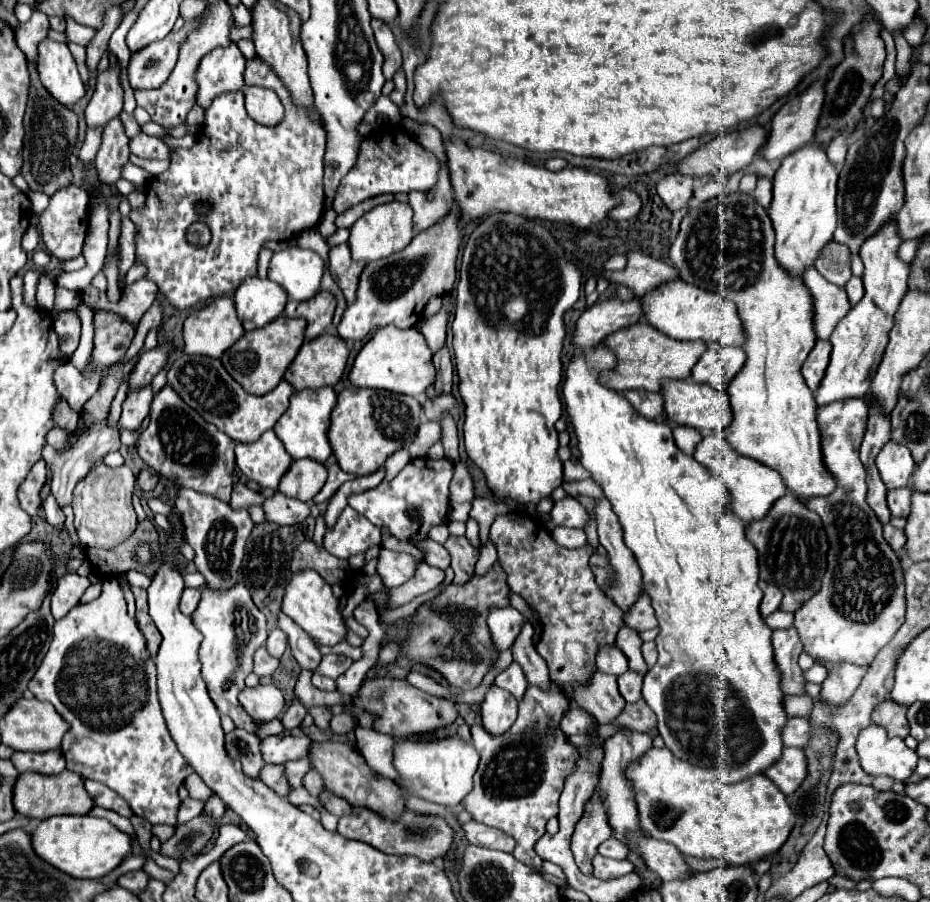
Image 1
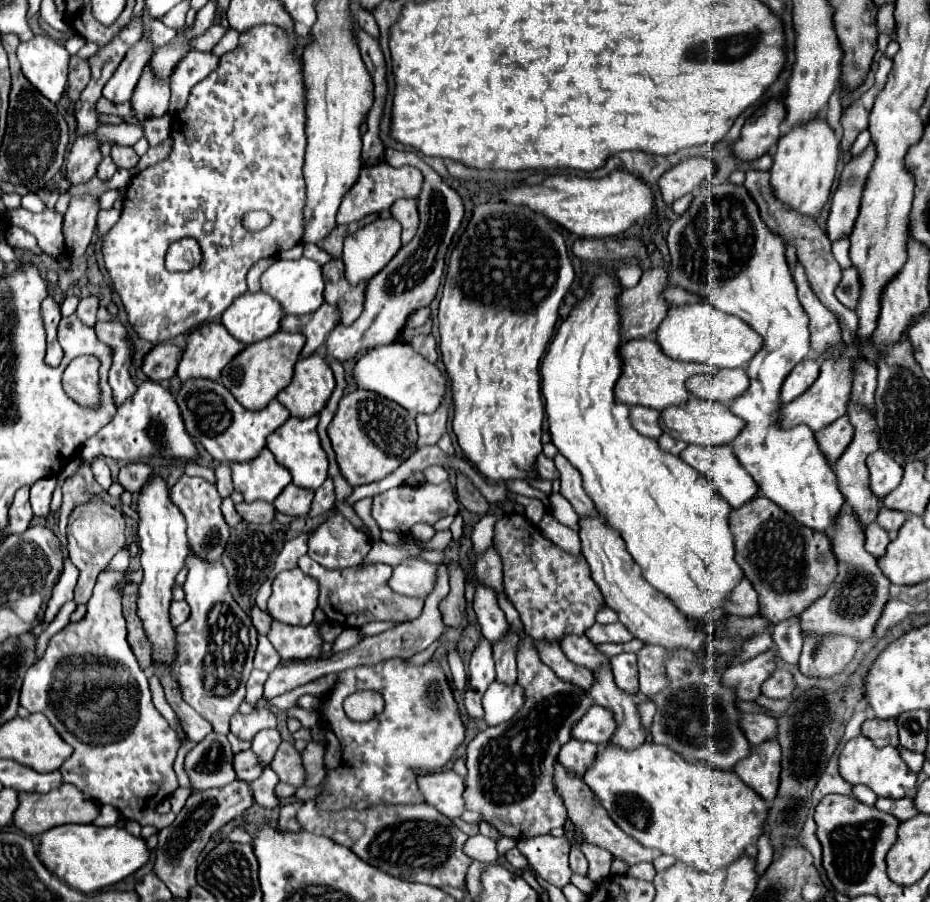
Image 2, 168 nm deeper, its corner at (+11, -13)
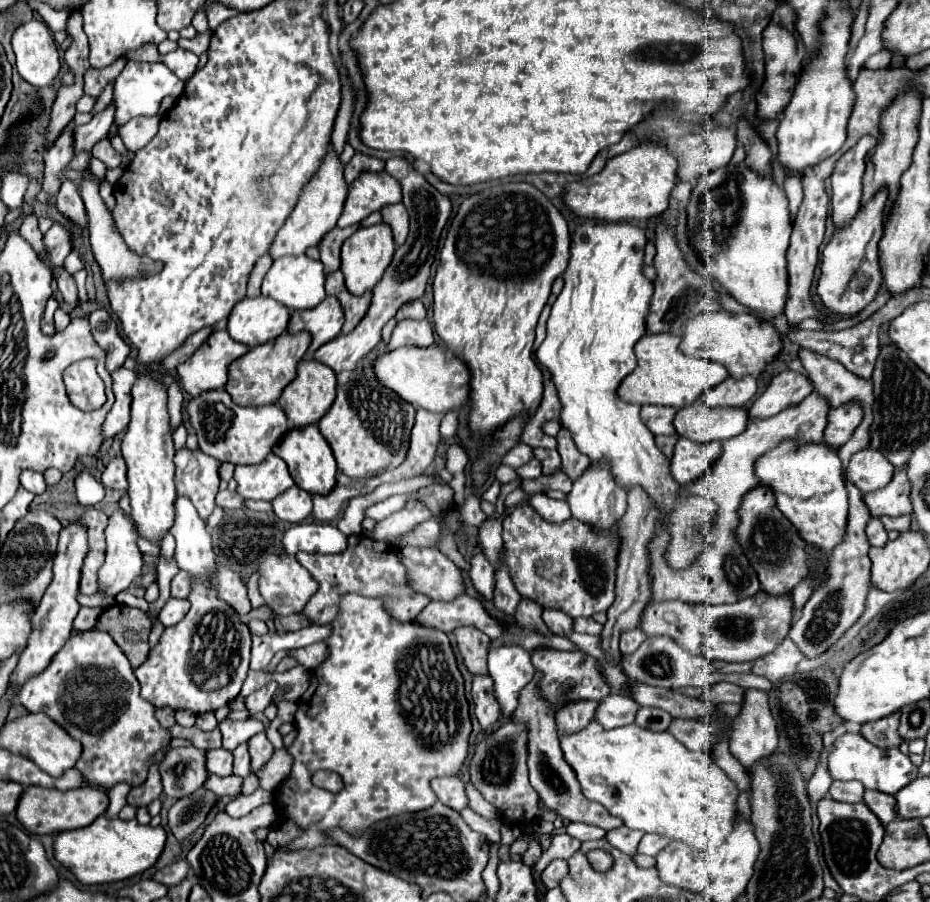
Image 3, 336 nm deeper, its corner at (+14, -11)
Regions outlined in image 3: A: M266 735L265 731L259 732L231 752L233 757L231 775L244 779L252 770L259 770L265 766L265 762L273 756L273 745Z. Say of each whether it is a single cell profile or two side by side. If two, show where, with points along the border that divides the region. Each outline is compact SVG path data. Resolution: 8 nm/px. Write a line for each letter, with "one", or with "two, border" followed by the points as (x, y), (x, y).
A: two, border (247, 743), (246, 753), (249, 756), (249, 766), (252, 769)

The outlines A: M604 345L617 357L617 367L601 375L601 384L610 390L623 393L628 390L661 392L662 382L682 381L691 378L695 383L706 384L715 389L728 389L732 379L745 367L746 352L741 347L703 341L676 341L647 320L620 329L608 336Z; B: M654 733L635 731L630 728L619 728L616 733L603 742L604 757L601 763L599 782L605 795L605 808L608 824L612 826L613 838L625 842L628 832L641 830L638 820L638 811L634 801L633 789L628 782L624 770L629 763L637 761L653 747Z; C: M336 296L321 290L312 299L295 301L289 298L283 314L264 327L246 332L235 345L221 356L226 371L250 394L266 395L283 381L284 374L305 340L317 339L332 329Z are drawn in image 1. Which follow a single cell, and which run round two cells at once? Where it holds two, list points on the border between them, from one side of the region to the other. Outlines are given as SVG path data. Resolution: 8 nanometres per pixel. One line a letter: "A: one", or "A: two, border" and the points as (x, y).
A: two, border (707, 344), (705, 351), (691, 367), (691, 377)
B: one
C: two, border (283, 314), (291, 317), (301, 317), (304, 320), (306, 323), (304, 327), (305, 339)

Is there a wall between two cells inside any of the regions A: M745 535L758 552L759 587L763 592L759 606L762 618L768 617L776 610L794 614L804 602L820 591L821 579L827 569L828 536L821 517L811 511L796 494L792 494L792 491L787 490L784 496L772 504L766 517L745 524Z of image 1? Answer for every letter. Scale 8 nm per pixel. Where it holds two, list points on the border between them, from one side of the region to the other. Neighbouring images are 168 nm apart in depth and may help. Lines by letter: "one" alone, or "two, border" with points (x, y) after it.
A: two, border (760, 579), (773, 583), (781, 592), (782, 598), (778, 605), (779, 609)

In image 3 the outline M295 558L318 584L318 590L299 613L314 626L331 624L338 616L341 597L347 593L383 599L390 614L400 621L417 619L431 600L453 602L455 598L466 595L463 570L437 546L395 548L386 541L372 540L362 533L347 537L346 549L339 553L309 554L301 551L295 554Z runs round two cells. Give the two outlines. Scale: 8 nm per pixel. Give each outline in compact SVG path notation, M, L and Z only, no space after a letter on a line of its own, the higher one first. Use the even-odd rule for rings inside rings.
M362 533L347 537L346 549L339 553L297 552L295 558L318 584L318 590L299 614L308 618L314 626L331 624L338 616L341 597L347 593L356 593L365 598L383 599L390 614L400 621L417 619L422 609L431 602L431 598L413 587L407 567L399 558L399 549L386 541L372 540Z
M405 546L399 549L399 558L407 567L410 581L417 591L429 595L431 600L453 602L455 598L466 595L463 570L453 562L449 555L444 555L435 547Z

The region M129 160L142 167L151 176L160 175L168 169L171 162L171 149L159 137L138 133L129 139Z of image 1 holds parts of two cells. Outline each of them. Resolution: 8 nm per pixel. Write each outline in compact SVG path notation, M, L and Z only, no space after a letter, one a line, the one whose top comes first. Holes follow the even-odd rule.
M138 133L129 139L130 154L144 159L167 159L171 158L171 149L159 137Z
M131 154L129 160L136 166L142 167L142 169L146 170L150 173L151 176L160 175L168 169L171 158L167 159L144 159L141 157L137 157L134 154Z

